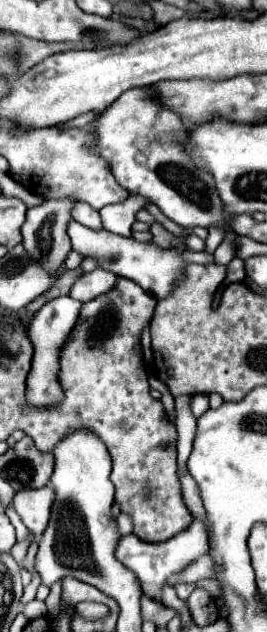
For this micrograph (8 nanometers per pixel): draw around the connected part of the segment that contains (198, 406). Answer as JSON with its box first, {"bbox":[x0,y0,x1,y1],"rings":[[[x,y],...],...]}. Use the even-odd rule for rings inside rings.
{"bbox":[190,395,210,417],"rings":[[[194,395],[190,407],[192,407],[192,415],[194,415],[194,417],[202,417],[202,415],[210,409],[208,397],[204,397],[204,395]]]}

